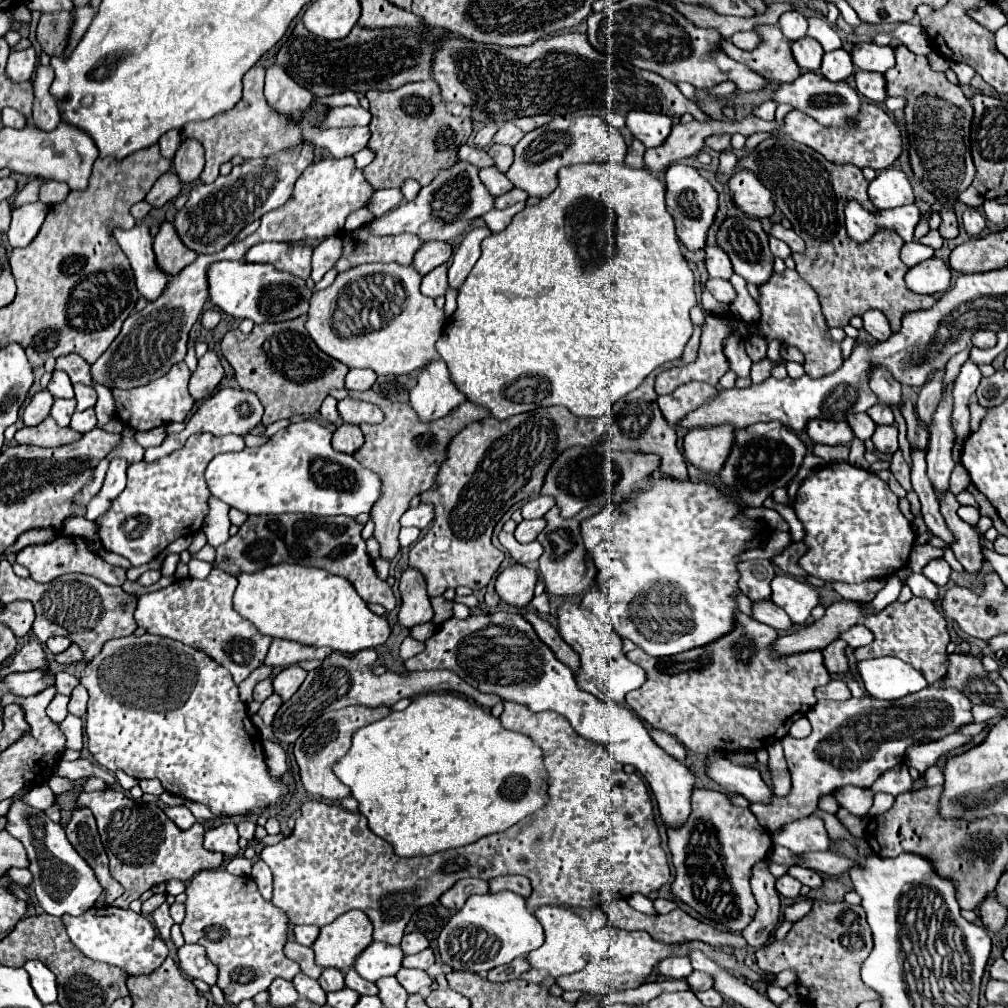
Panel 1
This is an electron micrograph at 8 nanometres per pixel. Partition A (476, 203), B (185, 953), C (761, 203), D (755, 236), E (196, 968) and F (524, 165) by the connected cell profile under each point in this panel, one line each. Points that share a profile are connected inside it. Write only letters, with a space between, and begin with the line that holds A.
A
B E
C
D
F

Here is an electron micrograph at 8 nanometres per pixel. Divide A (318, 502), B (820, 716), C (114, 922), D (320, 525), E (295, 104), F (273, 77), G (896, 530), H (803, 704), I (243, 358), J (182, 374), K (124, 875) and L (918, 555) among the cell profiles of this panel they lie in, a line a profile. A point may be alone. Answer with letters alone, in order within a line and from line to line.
A
B
C
D
E F
G
H
I
J
K
L

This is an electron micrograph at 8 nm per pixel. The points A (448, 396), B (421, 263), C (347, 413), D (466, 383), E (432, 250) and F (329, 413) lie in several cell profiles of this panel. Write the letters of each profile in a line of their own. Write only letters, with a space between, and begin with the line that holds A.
A
B E
C
D
F

